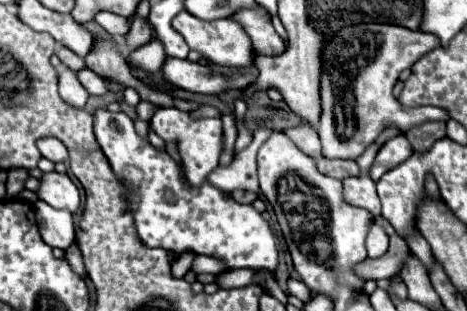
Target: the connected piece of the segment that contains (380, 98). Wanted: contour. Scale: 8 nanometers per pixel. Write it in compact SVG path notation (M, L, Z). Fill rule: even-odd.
M359 24L345 28L341 34L327 38L321 54L321 120L319 120L319 138L323 144L323 156L327 158L351 158L355 160L375 138L383 132L385 126L395 124L401 132L407 132L411 126L419 126L431 120L447 120L447 116L435 106L405 108L393 98L393 86L399 74L405 68L411 68L423 54L439 48L439 40L431 34L419 30L407 30L395 24Z

